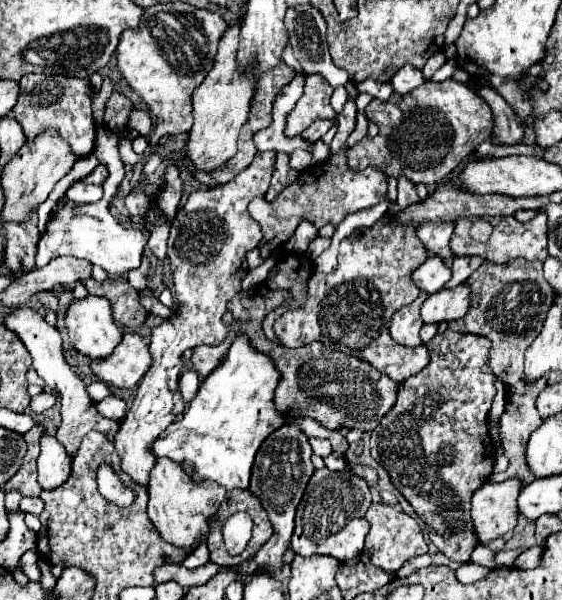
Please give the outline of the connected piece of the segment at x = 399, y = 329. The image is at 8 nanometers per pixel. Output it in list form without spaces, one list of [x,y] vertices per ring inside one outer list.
[[[420,292],[420,296],[410,304],[404,306],[396,312],[396,316],[392,316],[392,326],[390,326],[390,334],[392,338],[402,344],[402,346],[420,346],[420,328],[422,328],[422,318],[420,318],[420,306],[422,302],[428,298],[428,292]]]

